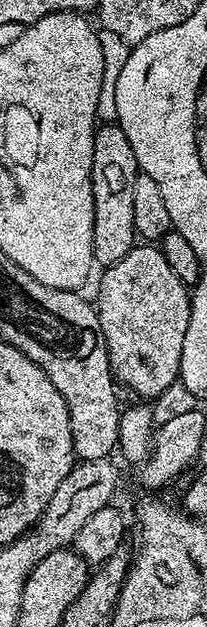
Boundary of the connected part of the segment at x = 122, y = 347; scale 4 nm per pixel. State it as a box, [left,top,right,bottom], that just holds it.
[96,244,191,399]

